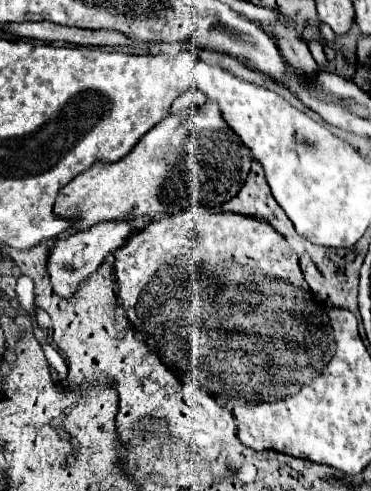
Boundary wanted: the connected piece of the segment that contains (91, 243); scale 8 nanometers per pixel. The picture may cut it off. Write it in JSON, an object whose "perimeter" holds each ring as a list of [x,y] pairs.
{"perimeter":[[[109,221],[103,225],[95,225],[93,229],[87,229],[83,233],[59,237],[55,245],[49,251],[47,257],[47,273],[51,277],[51,287],[53,291],[63,297],[71,299],[79,285],[99,269],[99,265],[105,261],[109,253],[115,253],[131,235],[131,221]]]}

